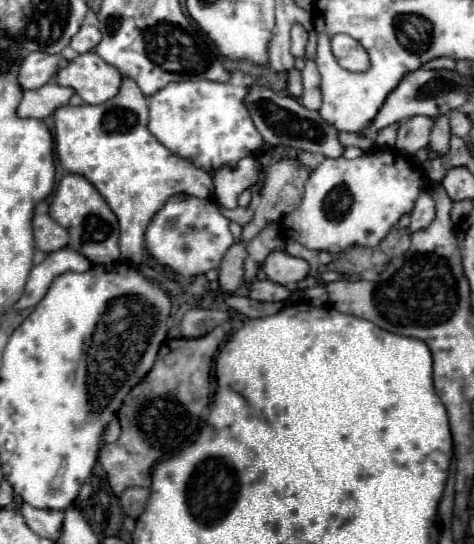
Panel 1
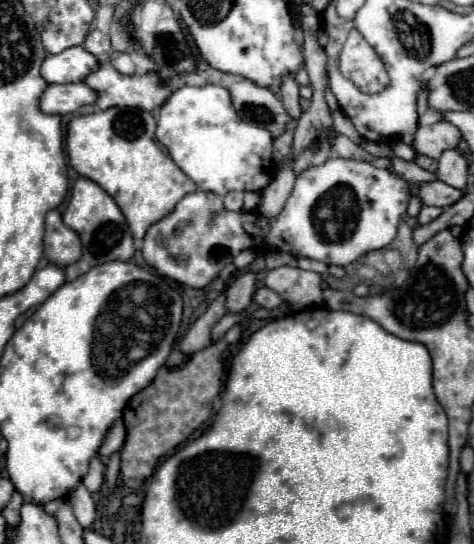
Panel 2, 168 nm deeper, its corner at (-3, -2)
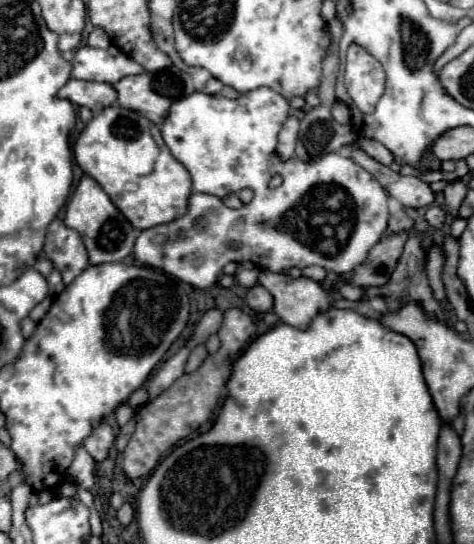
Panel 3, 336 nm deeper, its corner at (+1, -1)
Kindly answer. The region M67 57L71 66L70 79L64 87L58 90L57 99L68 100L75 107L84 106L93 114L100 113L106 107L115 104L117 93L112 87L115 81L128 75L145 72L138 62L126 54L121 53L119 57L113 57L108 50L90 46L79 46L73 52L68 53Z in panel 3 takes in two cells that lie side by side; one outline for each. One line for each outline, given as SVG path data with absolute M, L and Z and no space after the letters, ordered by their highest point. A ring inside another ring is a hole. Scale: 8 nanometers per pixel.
M79 46L68 53L70 78L114 84L128 75L145 72L144 68L126 54L113 57L108 50L90 46Z
M69 79L58 90L57 99L68 100L75 107L84 106L93 114L115 104L117 93L111 83Z

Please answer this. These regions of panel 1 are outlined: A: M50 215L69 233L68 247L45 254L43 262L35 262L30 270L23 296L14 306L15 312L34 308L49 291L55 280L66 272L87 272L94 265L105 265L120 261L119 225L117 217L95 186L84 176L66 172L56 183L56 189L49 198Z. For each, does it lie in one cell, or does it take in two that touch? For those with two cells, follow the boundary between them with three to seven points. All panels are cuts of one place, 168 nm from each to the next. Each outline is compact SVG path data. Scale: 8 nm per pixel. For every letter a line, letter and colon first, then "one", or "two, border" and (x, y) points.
A: two, border (68, 247), (79, 251), (94, 264)

